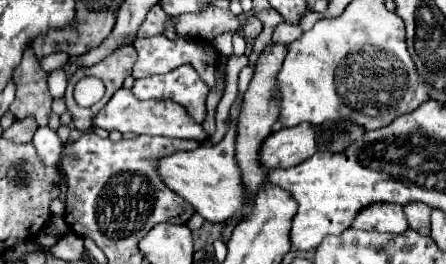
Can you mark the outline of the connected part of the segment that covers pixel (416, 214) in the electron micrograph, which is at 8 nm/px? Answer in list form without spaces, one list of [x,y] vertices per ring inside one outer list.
[[[410,202],[408,206],[402,206],[404,216],[408,218],[410,228],[414,228],[420,234],[430,232],[430,208],[424,206],[422,202]]]

